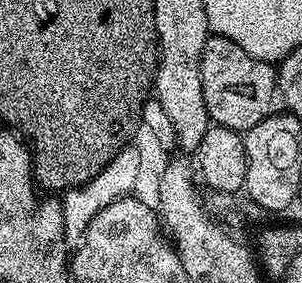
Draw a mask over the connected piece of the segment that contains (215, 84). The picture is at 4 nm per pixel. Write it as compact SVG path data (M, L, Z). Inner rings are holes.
M210 35L205 40L199 63L199 79L203 81L203 103L209 112L210 122L238 131L248 131L255 127L255 123L270 116L269 104L273 101L273 92L279 89L279 73L270 62L255 59L255 55L247 55L239 43L231 43L231 39L216 35Z

